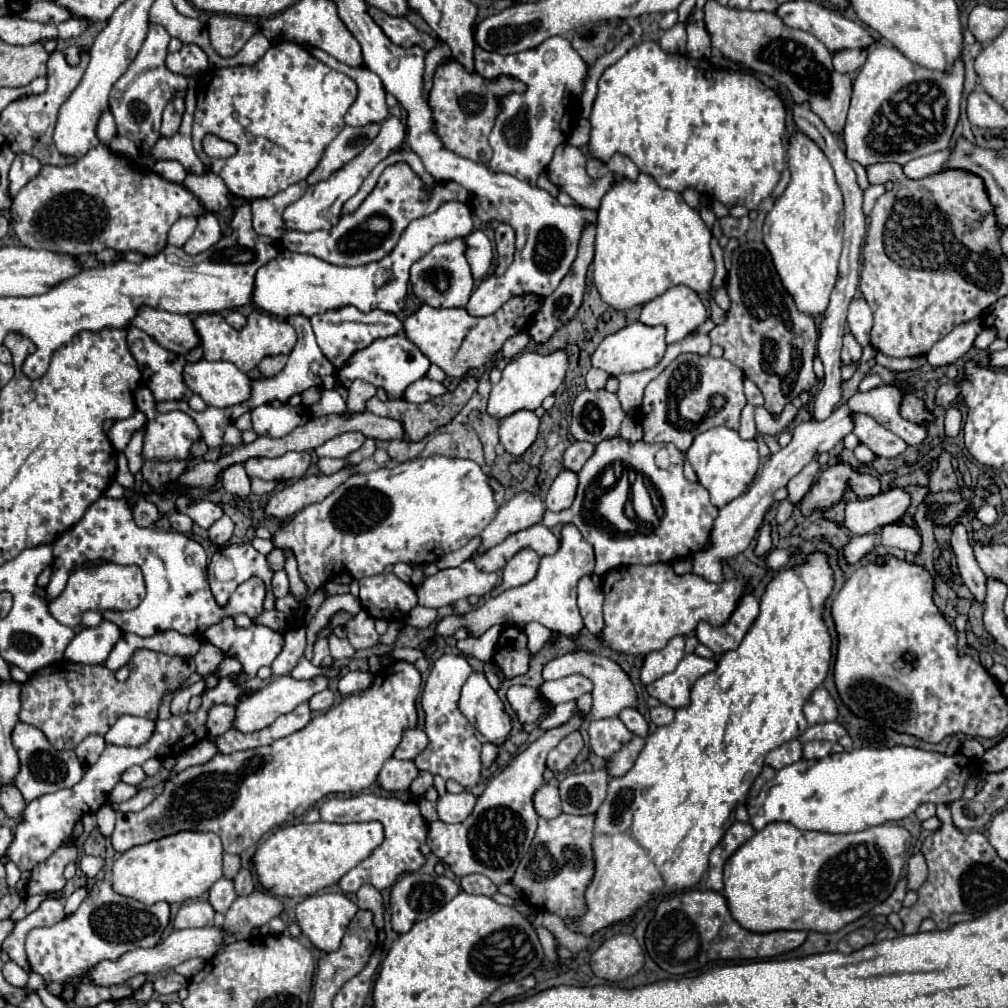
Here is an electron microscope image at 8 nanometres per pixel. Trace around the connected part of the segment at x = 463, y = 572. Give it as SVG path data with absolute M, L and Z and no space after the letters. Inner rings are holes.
M465 560L461 566L457 568L449 568L449 570L439 570L435 576L425 578L425 582L421 586L417 586L417 598L421 606L429 606L429 608L441 608L447 604L453 604L461 598L469 598L469 596L485 596L495 588L497 582L497 574L487 574L475 568L475 564L471 560Z

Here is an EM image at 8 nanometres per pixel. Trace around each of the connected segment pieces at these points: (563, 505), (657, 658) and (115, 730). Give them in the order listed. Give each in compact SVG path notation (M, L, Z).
M563 470L563 472L555 478L553 486L549 488L549 494L547 494L547 498L545 498L547 510L551 510L551 512L567 510L567 508L573 504L575 492L577 492L577 474L569 472L569 470Z
M675 636L669 640L669 644L663 650L647 654L641 666L641 682L651 684L657 678L673 672L677 668L677 662L683 658L683 646L685 646L685 638Z
M121 716L105 734L107 744L115 746L141 746L153 734L155 722L139 716Z

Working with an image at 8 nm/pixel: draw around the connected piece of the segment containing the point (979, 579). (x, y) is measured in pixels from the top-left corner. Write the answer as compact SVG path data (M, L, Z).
M957 524L953 528L951 546L953 546L955 558L957 558L957 568L959 568L959 574L961 574L963 582L965 582L965 586L971 590L971 594L975 596L975 600L983 602L987 576L983 574L983 570L979 568L979 564L977 564L977 560L973 556L973 548L969 544L967 530L965 530L963 524Z

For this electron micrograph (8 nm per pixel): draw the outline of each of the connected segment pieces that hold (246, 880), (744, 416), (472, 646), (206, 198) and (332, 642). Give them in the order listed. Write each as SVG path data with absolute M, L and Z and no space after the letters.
M239 870L239 874L233 878L233 884L235 884L237 896L249 896L249 894L253 894L253 890L255 890L253 876L251 876L249 870Z
M747 404L741 412L741 428L739 428L739 436L743 440L755 440L755 434L757 434L757 428L755 428L755 420L753 420L753 410L755 406L753 404Z
M493 626L479 638L465 638L465 640L461 640L459 650L465 654L471 654L483 662L489 662L495 654L495 644L497 644L497 638L501 636L501 630L503 630L501 626Z
M205 172L201 176L195 176L195 174L189 174L183 182L183 186L187 190L193 190L193 194L197 194L197 198L201 198L201 202L205 202L205 208L209 212L219 212L219 210L225 210L227 206L235 204L243 204L245 200L243 198L231 198L225 182L213 174L213 172Z
M333 632L327 634L327 640L329 640L329 650L331 650L331 656L335 660L349 660L353 654L355 654L355 648L349 644L347 638L337 638Z

